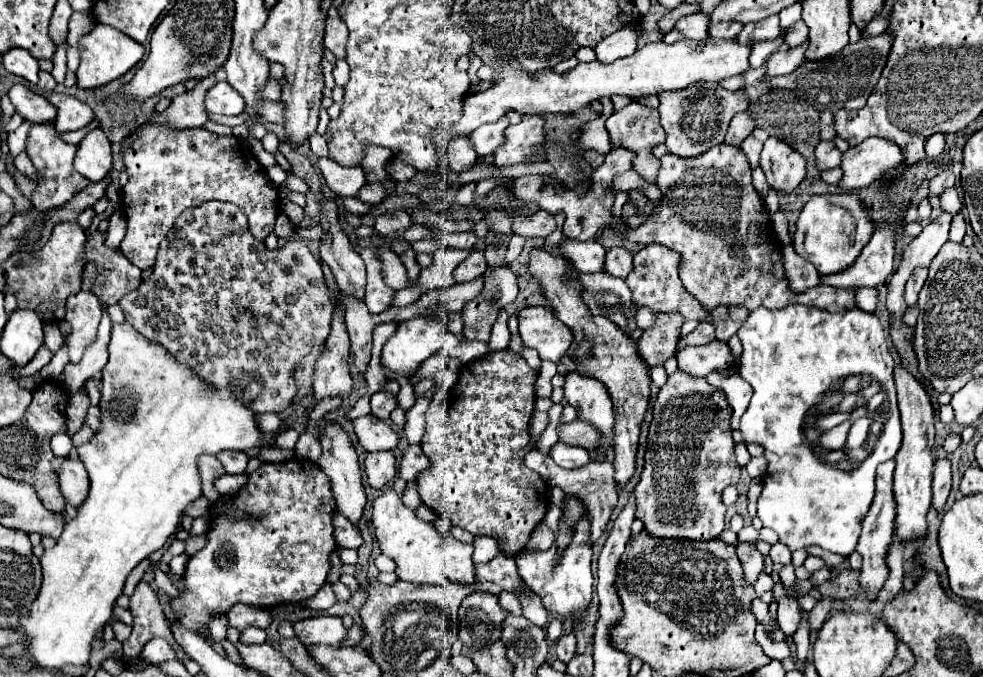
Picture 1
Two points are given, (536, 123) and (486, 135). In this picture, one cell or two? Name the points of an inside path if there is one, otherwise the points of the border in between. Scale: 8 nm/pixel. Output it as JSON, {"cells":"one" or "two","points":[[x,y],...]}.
{"cells":"two","points":[[494,154],[495,150],[497,150],[499,146],[502,146],[502,143],[504,142],[505,128],[510,125]]}

